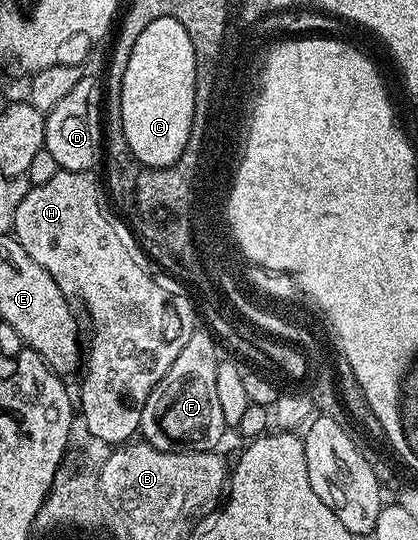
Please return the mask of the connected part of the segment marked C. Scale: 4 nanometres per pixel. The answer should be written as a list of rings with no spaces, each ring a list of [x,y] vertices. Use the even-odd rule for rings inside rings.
[[[166,17],[153,19],[153,21],[148,24],[148,27],[145,27],[144,31],[140,33],[140,37],[136,39],[136,45],[132,47],[131,54],[128,55],[128,71],[124,71],[123,91],[120,95],[120,115],[122,116],[122,132],[120,137],[121,140],[126,140],[126,145],[130,148],[131,155],[139,161],[139,166],[145,167],[147,170],[166,168],[170,164],[176,163],[176,161],[181,158],[181,153],[185,149],[185,144],[188,143],[189,133],[192,131],[195,95],[196,55],[194,54],[192,40],[190,40],[188,32],[186,32],[183,24],[178,22],[176,18]]]

